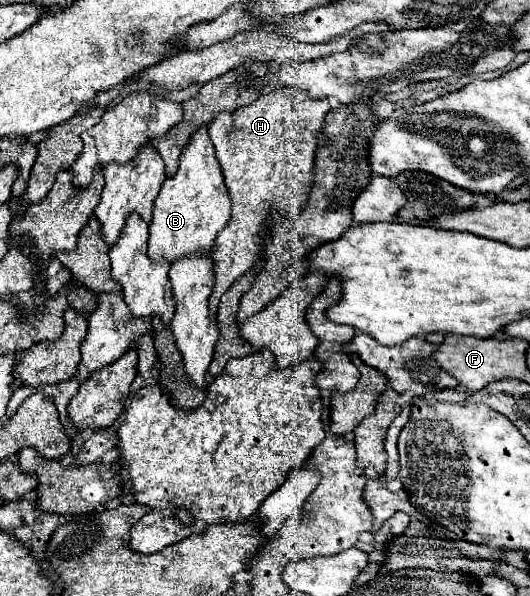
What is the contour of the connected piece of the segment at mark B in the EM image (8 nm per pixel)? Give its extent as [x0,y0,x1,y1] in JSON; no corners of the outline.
[148,127,230,263]

